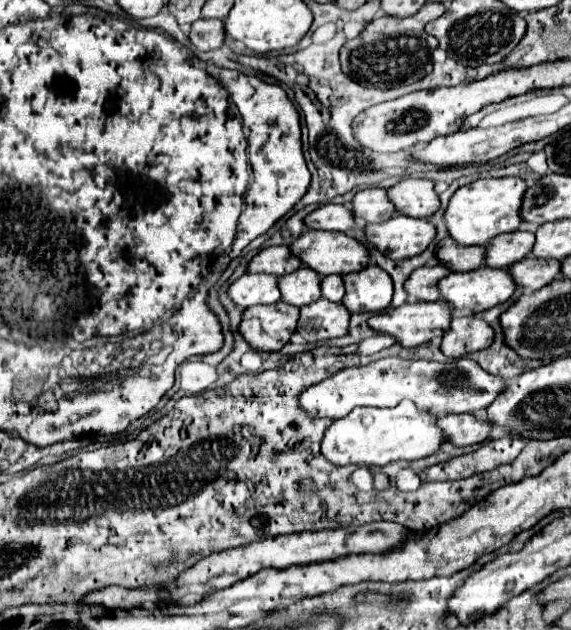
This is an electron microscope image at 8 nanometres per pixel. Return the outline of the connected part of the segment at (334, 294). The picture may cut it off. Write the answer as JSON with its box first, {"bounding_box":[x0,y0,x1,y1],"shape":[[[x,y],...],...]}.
{"bounding_box":[320,275,344,303],"shape":[[[328,275],[328,277],[324,277],[322,283],[320,283],[320,289],[322,289],[322,297],[328,299],[328,301],[340,303],[342,297],[344,297],[344,283],[342,283],[340,275]]]}

